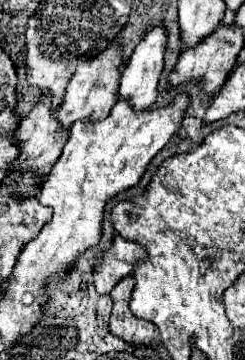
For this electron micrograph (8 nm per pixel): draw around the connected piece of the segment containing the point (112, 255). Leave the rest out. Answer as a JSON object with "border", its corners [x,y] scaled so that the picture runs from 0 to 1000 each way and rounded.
{"border":[[[469,653],[461,686],[420,703],[412,736],[388,758],[396,814],[445,819],[502,769],[543,764],[543,747],[567,725],[592,725],[592,692],[543,669],[510,669]]]}

